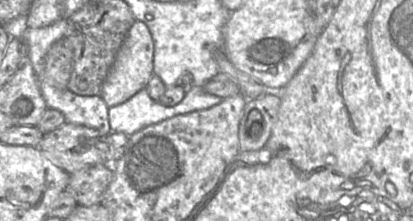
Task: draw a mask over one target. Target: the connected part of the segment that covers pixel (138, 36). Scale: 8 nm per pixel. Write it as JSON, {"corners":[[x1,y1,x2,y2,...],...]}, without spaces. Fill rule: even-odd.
{"corners":[[136,20,118,50,114,63,102,85,100,97,107,106,122,104,133,97,140,90,147,87,153,76,154,42,150,30,141,21]]}

